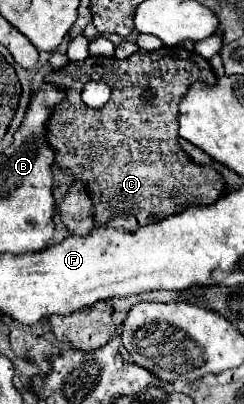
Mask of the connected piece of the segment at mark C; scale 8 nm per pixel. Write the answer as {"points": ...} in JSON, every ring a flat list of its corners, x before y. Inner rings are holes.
{"points":[[163,47,163,49,151,51,151,53,137,51,137,53,133,53,131,57,123,59,123,61,121,61,121,59,115,59,115,57,111,57,111,59,105,59,105,57,87,57,87,59,83,59,83,61,79,61,79,63,67,63,63,69,57,69,57,71,51,71,51,73,45,75,43,83,53,83,55,87,59,87,61,91,67,93,67,97,65,97,61,103,57,103,57,105,53,107,53,113,51,113,49,119,47,119,47,125,45,125,45,129,47,129,47,143,49,143,49,147,51,147,53,153,55,153,55,163,59,165,59,169,65,171,65,173,71,177,71,181,81,181,81,183,85,185,85,189,87,189,87,193,89,193,89,197,91,197,91,201,93,201,95,227,113,227,113,229,123,229,123,231,131,231,131,233,133,233,133,231,137,231,137,229,143,227,143,225,151,225,151,223,155,223,155,221,159,221,159,219,167,219,167,217,171,217,171,215,175,215,175,213,181,213,183,209,189,209,189,207,211,205,211,203,215,203,215,201,221,197,221,193,223,193,223,189,225,189,225,183,223,183,221,173,217,173,217,171,211,169,211,167,201,167,201,165,193,163,193,161,189,159,189,155,187,155,183,149,179,149,177,139,167,139,167,137,165,137,165,107,177,107,179,101,185,97,185,93,187,93,187,89,189,89,189,85,191,85,193,81,203,81,203,83,207,81,209,85,213,85,213,83,217,83,217,77,215,77,215,73,213,73,209,61,205,61,203,57,199,57,199,55,193,53,193,51,191,51,191,59,189,59,189,51,179,49,179,47],[87,81,103,81,103,83,109,85,109,89,111,89,111,99,109,99,101,109,91,109,91,107,87,107,87,105,81,101,81,89,83,89,83,85,85,85],[135,105,141,105,141,115,139,115,139,107,137,107,137,129,135,129]]}

